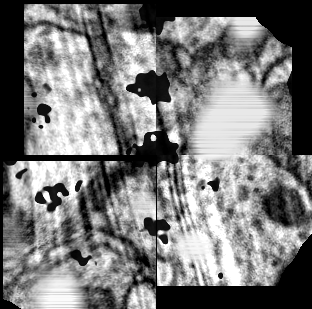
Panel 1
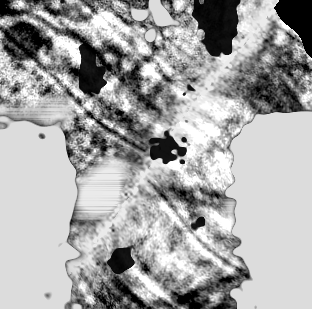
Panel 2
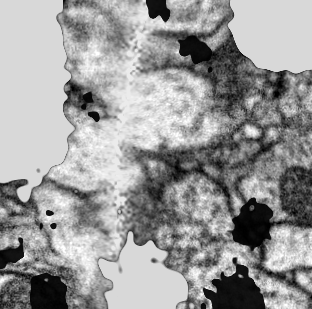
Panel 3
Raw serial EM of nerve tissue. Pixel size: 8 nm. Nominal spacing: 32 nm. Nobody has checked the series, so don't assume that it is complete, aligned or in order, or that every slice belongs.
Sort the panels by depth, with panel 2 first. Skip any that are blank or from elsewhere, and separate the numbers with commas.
2, 1, 3

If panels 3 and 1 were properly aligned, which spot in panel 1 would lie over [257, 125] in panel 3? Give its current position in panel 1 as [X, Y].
[23, 265]

